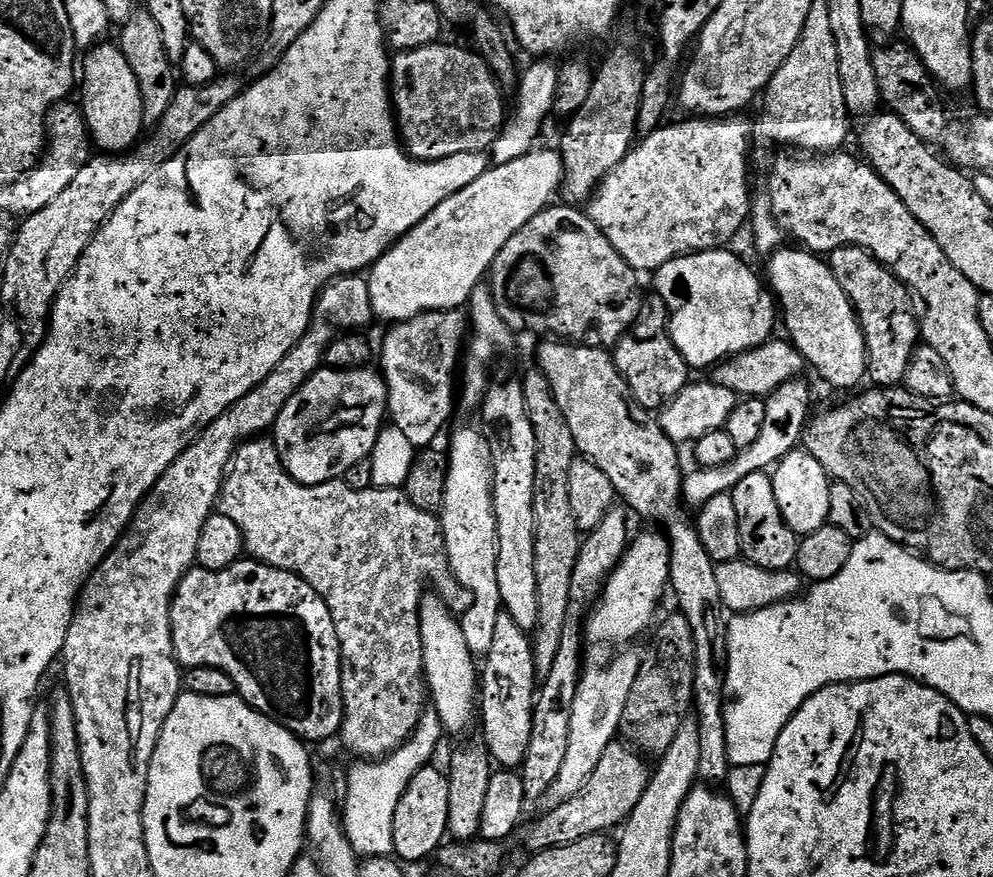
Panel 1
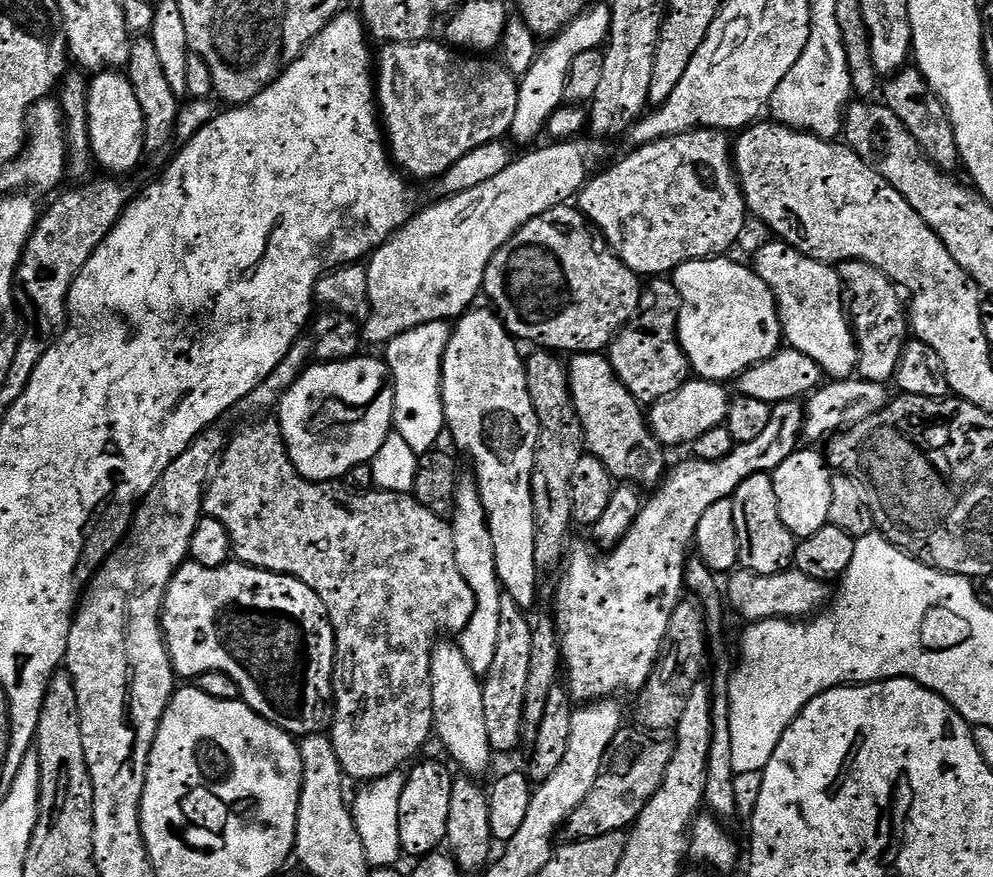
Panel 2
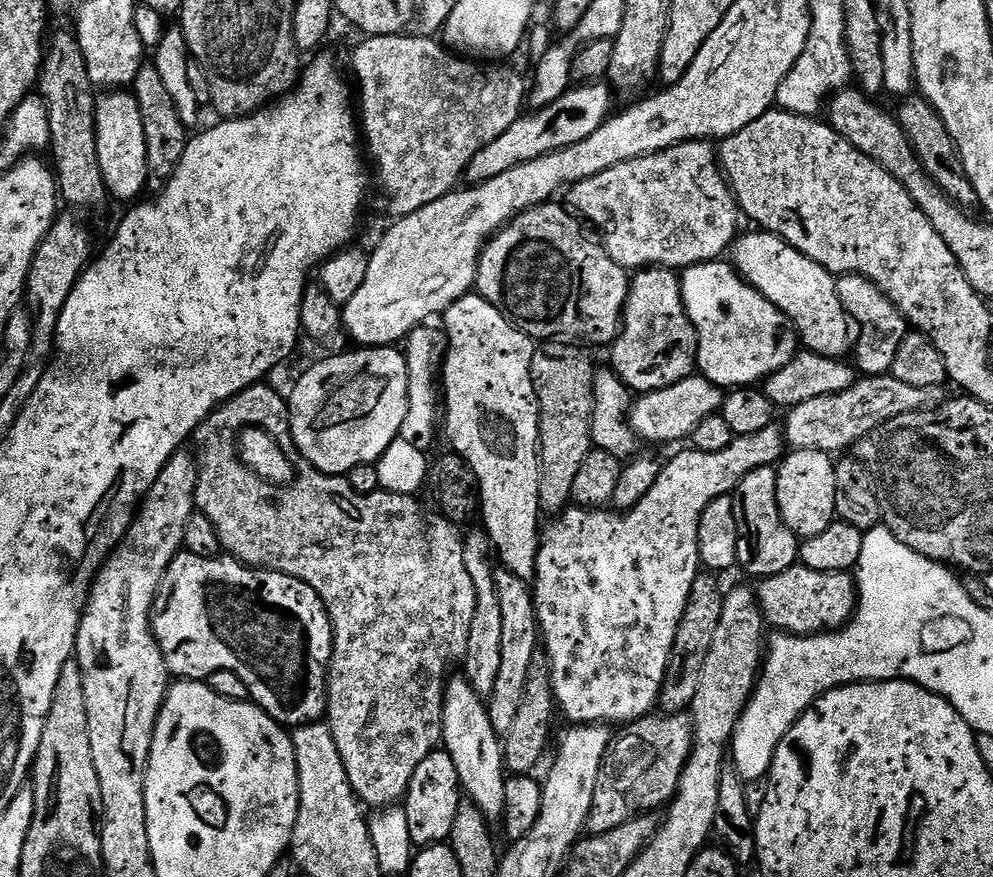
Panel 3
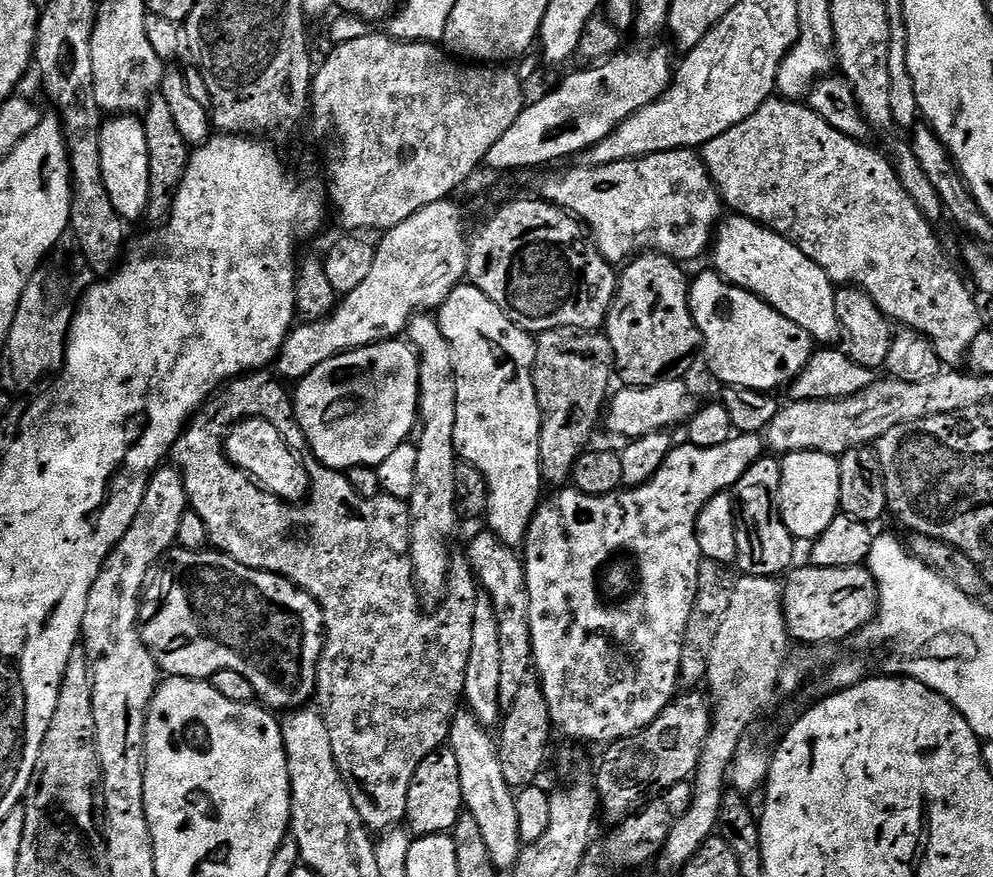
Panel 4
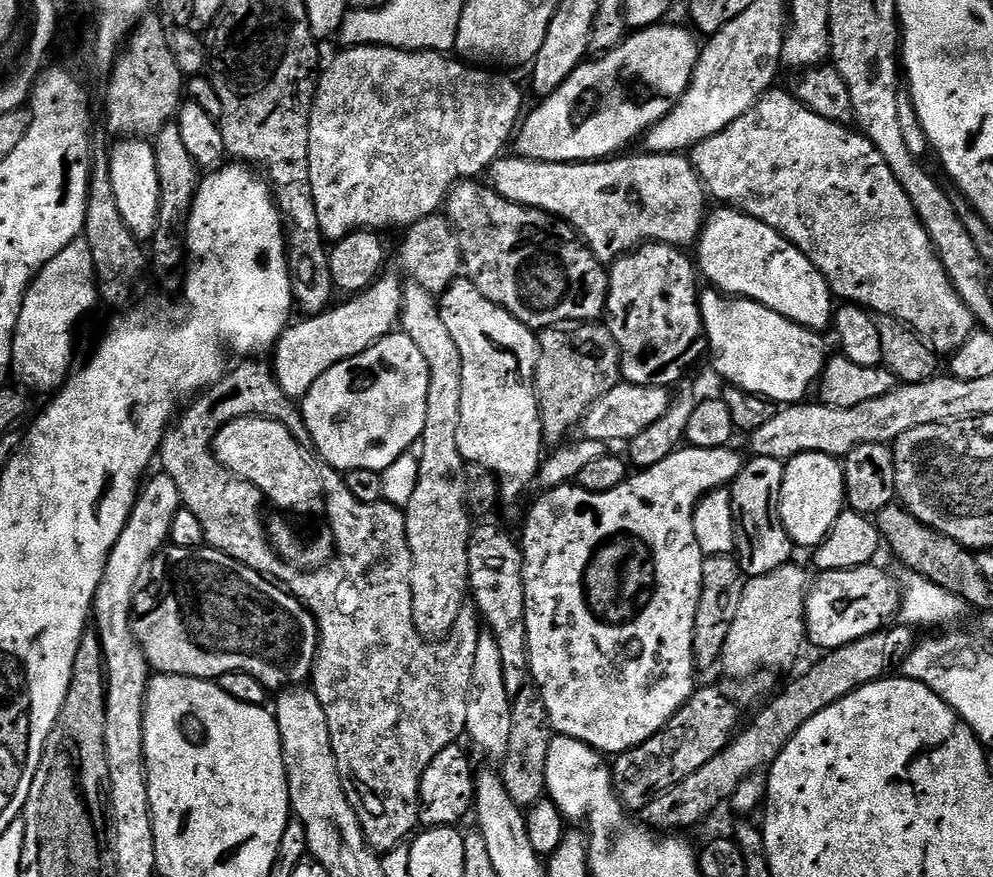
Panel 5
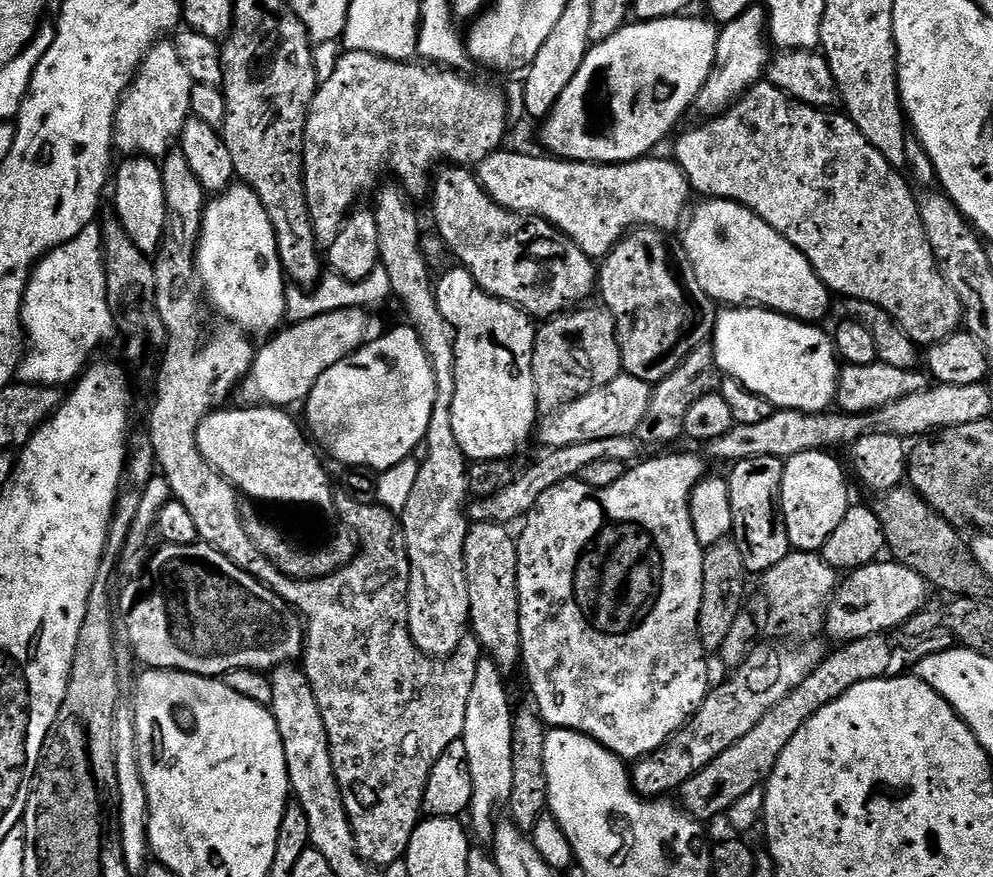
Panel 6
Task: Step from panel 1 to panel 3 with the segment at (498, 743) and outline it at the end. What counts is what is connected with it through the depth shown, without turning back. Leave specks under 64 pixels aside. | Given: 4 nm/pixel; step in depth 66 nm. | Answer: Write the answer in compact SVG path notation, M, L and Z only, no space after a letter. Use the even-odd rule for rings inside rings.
M503 566L497 567L494 575L498 590L498 605L502 608L502 664L499 667L498 678L495 679L494 690L487 697L486 703L494 730L506 734L513 725L515 716L518 715L522 690L526 690L526 670L538 646L540 625L536 623L536 602L529 581L518 578L518 574L509 572Z

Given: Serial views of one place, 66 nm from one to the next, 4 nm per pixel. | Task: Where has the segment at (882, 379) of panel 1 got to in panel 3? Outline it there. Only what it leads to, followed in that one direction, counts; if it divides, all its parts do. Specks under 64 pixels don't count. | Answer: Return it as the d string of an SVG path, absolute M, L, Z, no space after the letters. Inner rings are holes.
M842 276L836 280L838 298L842 302L844 312L848 315L854 329L854 364L864 376L882 376L891 373L894 366L894 354L898 354L898 346L902 346L910 325L904 319L899 308L896 308L878 286L874 286L865 276Z

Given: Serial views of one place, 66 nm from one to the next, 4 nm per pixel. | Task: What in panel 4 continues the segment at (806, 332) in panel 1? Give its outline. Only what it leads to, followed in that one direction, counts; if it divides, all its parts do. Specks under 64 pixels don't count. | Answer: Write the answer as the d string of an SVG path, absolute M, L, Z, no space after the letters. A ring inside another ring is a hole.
M732 214L729 217L719 225L714 236L710 257L716 263L713 264L715 271L728 283L754 293L774 310L790 318L790 322L810 333L817 345L835 345L842 333L834 310L837 289L831 278L813 260L806 258L806 254L802 254L802 250L798 250L787 236L779 236L744 216Z

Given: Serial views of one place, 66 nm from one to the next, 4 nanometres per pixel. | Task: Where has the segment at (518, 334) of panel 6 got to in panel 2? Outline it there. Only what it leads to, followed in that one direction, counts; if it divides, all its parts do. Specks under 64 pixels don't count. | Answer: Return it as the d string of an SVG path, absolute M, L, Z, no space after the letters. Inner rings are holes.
M480 307L465 311L464 315L455 321L452 337L446 346L444 377L441 378L445 425L450 434L452 431L453 442L472 455L472 464L476 467L474 483L480 490L482 506L488 515L500 587L508 596L514 598L514 602L518 602L520 608L532 610L537 607L536 576L538 577L538 569L534 562L536 527L532 475L536 465L536 447L540 445L540 427L526 382L526 360L523 355L520 357L521 345L509 334L503 320L495 311Z

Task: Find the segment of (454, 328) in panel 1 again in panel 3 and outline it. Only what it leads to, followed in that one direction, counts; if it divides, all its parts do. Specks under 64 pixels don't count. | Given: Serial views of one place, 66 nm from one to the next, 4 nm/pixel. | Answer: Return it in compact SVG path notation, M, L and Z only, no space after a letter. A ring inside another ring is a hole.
M433 326L416 328L408 336L404 344L404 353L407 358L407 414L400 438L423 451L429 451L436 438L436 424L438 422L438 375L447 353L448 337L443 329Z

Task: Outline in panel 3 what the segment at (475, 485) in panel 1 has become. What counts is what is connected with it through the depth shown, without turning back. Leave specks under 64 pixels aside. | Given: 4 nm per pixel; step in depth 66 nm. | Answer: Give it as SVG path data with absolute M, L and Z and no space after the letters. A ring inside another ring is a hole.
M477 530L464 536L464 557L466 570L470 570L470 578L474 582L476 604L474 620L470 624L467 652L462 661L462 672L472 688L482 698L486 698L494 690L495 679L498 678L499 667L502 664L502 608L498 605L498 590L494 575L494 549L487 532Z

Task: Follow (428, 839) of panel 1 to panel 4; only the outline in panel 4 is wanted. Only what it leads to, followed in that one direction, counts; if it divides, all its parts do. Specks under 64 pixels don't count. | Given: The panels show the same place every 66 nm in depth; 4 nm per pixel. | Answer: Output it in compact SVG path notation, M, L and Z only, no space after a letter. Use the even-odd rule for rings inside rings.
M445 746L426 754L422 766L414 770L410 794L406 798L406 828L413 837L443 836L451 833L458 818L465 815L462 798L462 777L458 775L458 758L454 758L451 747Z

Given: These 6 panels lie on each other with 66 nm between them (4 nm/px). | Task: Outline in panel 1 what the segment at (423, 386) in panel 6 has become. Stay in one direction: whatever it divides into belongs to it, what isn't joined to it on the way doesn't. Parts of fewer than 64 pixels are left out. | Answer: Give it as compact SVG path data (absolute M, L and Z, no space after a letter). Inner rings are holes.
M368 366L321 367L292 395L290 402L286 402L274 425L274 439L285 470L300 484L325 484L328 480L339 480L345 475L343 472L350 471L355 464L363 465L372 455L379 432L386 424L388 386L379 371L371 372L370 369Z

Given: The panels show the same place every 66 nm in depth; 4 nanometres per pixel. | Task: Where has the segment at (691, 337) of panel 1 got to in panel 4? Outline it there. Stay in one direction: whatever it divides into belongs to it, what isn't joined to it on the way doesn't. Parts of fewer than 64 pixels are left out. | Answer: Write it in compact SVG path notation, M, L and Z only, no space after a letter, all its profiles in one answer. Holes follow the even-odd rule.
M709 270L693 279L688 293L688 303L696 319L698 330L704 339L702 345L703 359L708 359L708 368L721 380L721 385L733 388L753 388L759 392L775 393L775 388L787 389L792 381L798 379L804 367L808 365L814 351L814 341L810 333L802 330L790 318L774 310L766 301L728 283L719 272Z

